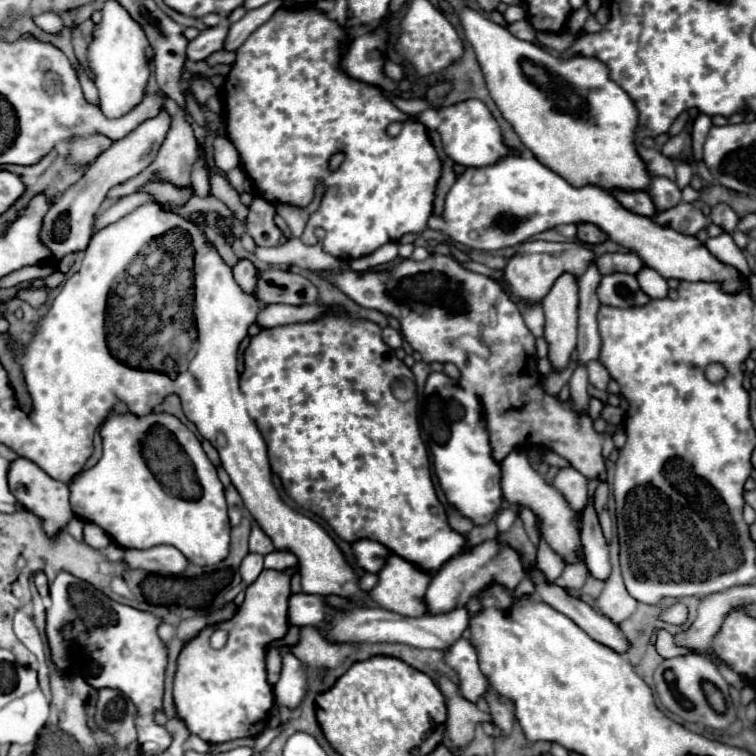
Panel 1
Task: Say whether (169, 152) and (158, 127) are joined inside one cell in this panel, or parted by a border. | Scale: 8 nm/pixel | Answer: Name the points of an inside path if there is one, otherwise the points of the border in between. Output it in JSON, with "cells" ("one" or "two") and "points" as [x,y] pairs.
{"cells":"two","points":[[106,201],[108,191],[111,188],[125,183],[128,179],[137,177],[156,158],[170,130],[172,121]]}

